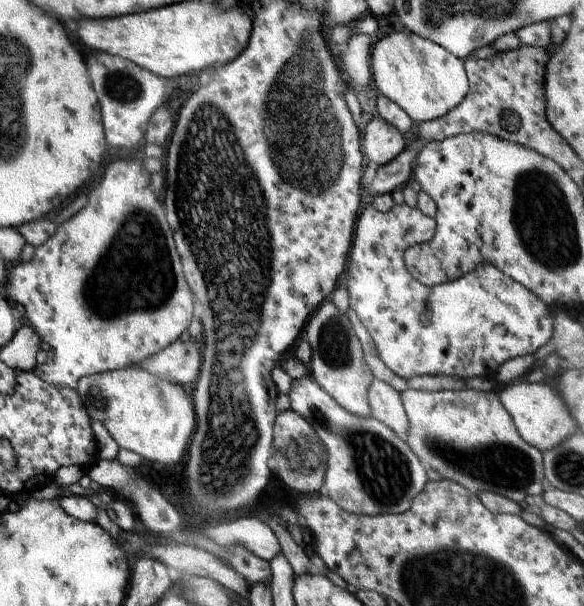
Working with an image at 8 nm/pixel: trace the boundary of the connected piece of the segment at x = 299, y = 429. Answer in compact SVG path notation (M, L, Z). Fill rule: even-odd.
M285 410L276 414L274 421L273 455L281 481L293 491L304 494L319 494L323 487L328 451L311 424L296 411Z

